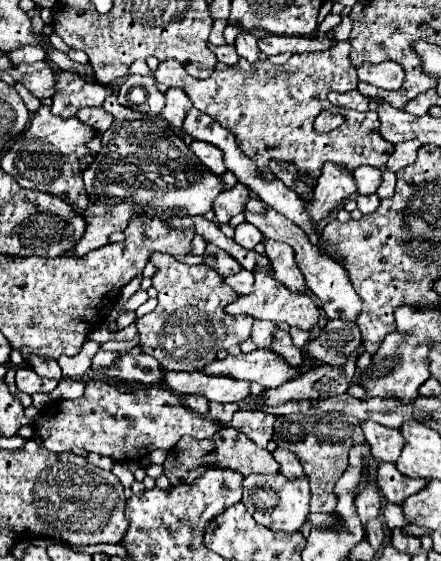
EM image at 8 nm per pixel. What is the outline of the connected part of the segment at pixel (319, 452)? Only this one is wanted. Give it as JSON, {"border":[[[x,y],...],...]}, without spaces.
{"border":[[[296,412],[296,414],[276,418],[272,440],[278,444],[278,448],[292,450],[302,462],[304,472],[310,480],[310,490],[312,490],[310,512],[332,512],[336,506],[334,484],[348,468],[348,452],[354,444],[360,444],[366,438],[360,424],[350,422],[348,418],[342,418],[342,422],[332,424],[332,422],[318,420],[318,416],[306,416]]]}

